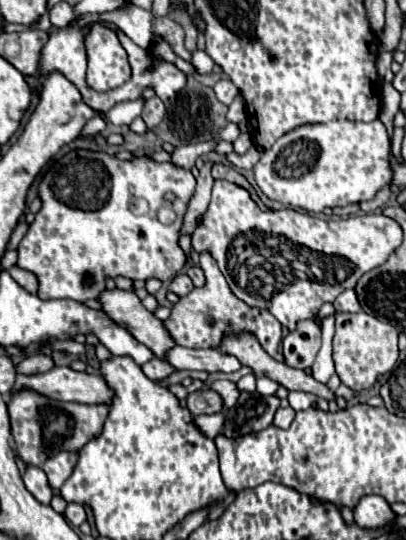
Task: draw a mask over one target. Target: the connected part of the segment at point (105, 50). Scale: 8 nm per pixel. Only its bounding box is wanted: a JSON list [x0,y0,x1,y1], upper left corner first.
[87,22,131,92]

